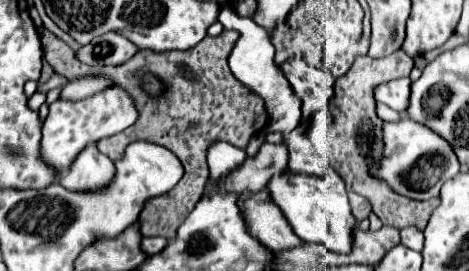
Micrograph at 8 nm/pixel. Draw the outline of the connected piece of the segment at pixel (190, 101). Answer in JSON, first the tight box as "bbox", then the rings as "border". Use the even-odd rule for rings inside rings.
{"bbox":[38,26,268,240],"border":[[[38,26],[38,34],[40,34],[40,40],[42,40],[42,46],[44,46],[44,52],[46,52],[46,62],[54,68],[54,72],[62,74],[64,78],[68,78],[70,82],[76,80],[76,78],[82,78],[82,76],[106,76],[112,80],[114,86],[122,86],[132,98],[134,98],[134,104],[138,106],[138,122],[134,122],[134,126],[122,130],[120,134],[114,134],[114,138],[104,138],[102,142],[98,142],[98,150],[102,154],[106,154],[110,160],[120,160],[124,156],[124,150],[128,144],[132,144],[134,140],[150,140],[150,142],[156,142],[156,144],[162,144],[166,146],[168,150],[172,150],[174,154],[178,154],[182,166],[184,166],[184,176],[182,180],[164,196],[154,196],[154,198],[148,198],[144,202],[144,208],[142,208],[142,214],[140,214],[140,224],[142,224],[142,234],[144,236],[164,236],[168,240],[176,238],[176,232],[178,228],[182,226],[182,222],[186,220],[186,216],[194,210],[194,206],[200,202],[202,194],[204,194],[204,186],[206,186],[206,180],[208,180],[208,166],[206,166],[206,150],[208,146],[214,142],[214,140],[228,140],[230,144],[236,144],[238,148],[246,148],[250,138],[256,136],[266,124],[268,124],[268,114],[266,114],[266,108],[264,104],[260,102],[260,98],[256,94],[252,94],[250,90],[246,90],[230,72],[228,68],[228,56],[230,56],[230,50],[234,48],[234,42],[238,40],[238,32],[236,30],[224,30],[220,36],[216,38],[210,38],[206,36],[202,42],[198,42],[194,48],[190,50],[168,50],[168,52],[154,52],[154,50],[140,50],[134,58],[130,58],[128,62],[120,64],[120,66],[82,66],[82,62],[78,62],[78,56],[76,52],[64,44],[60,38],[56,38],[50,30],[46,30],[44,26]],[[182,70],[190,70],[192,76],[186,78],[182,74]],[[144,72],[152,72],[156,74],[158,78],[162,78],[168,86],[166,94],[160,96],[158,100],[150,100],[138,86],[138,80]]]}

